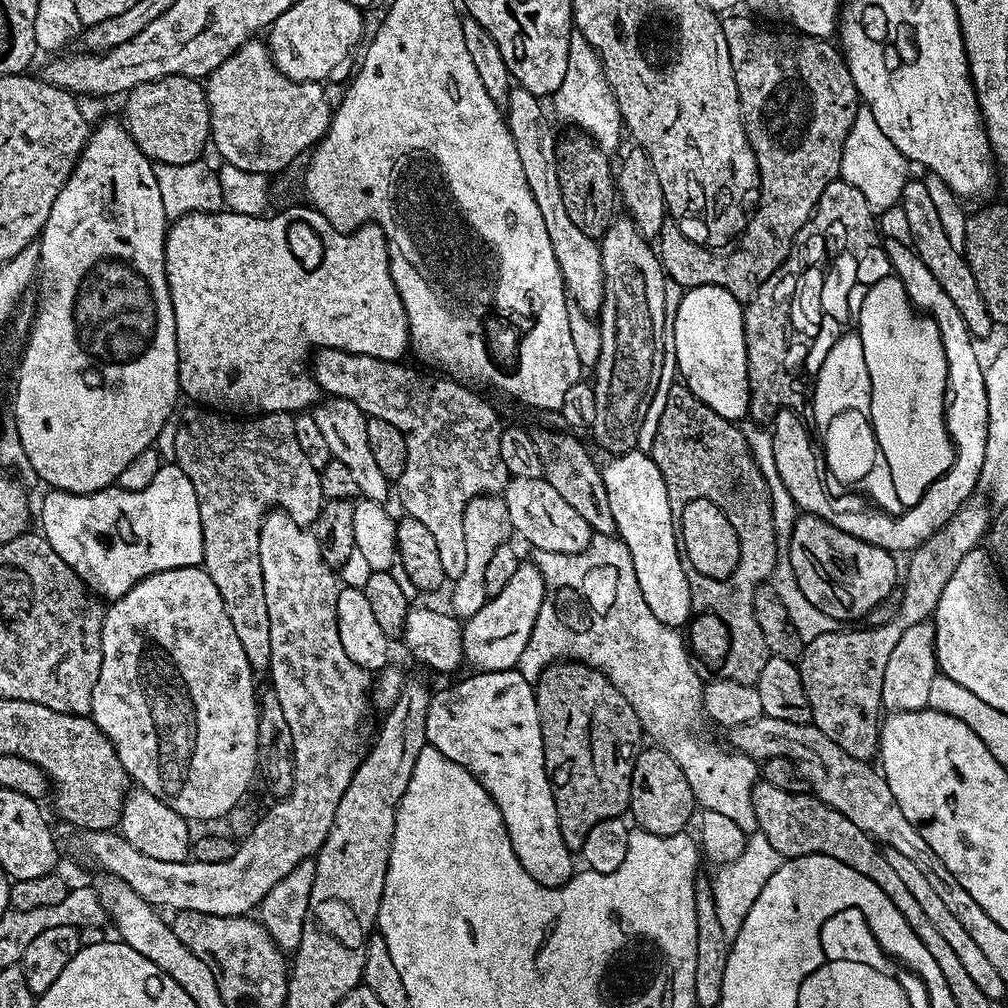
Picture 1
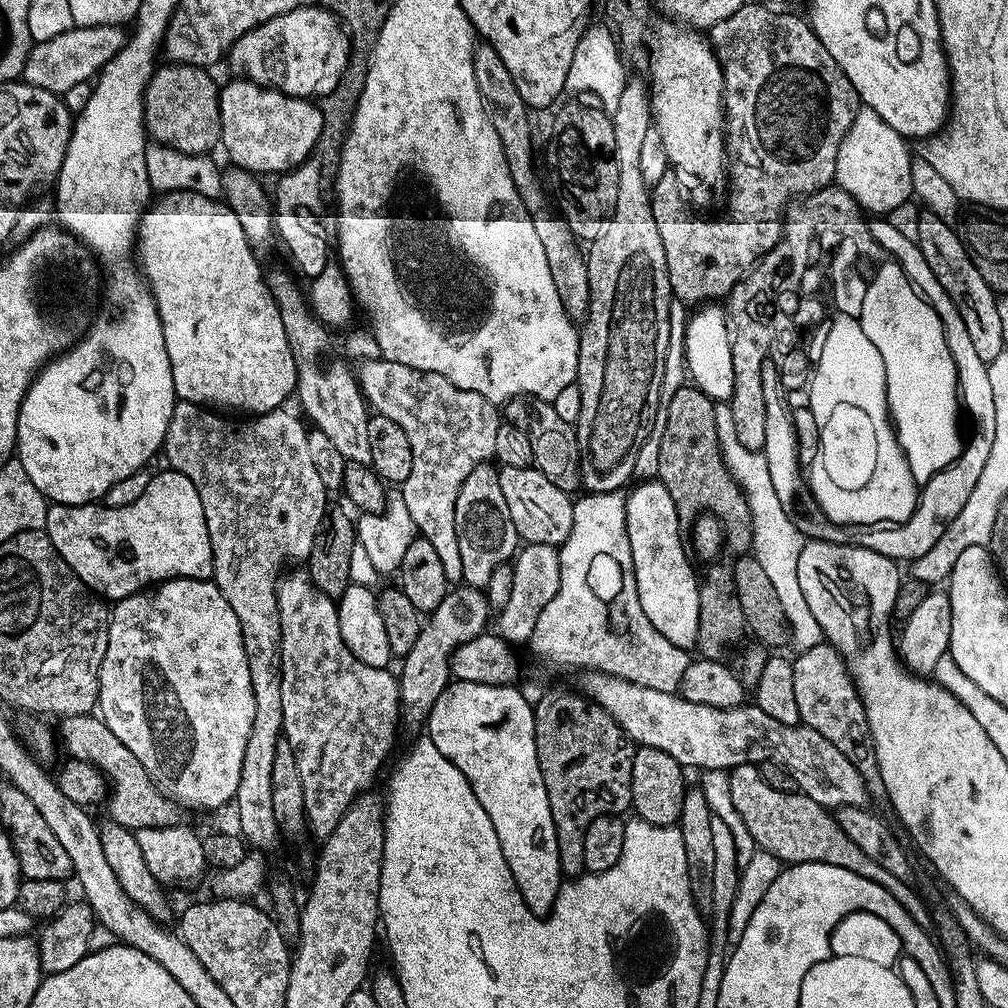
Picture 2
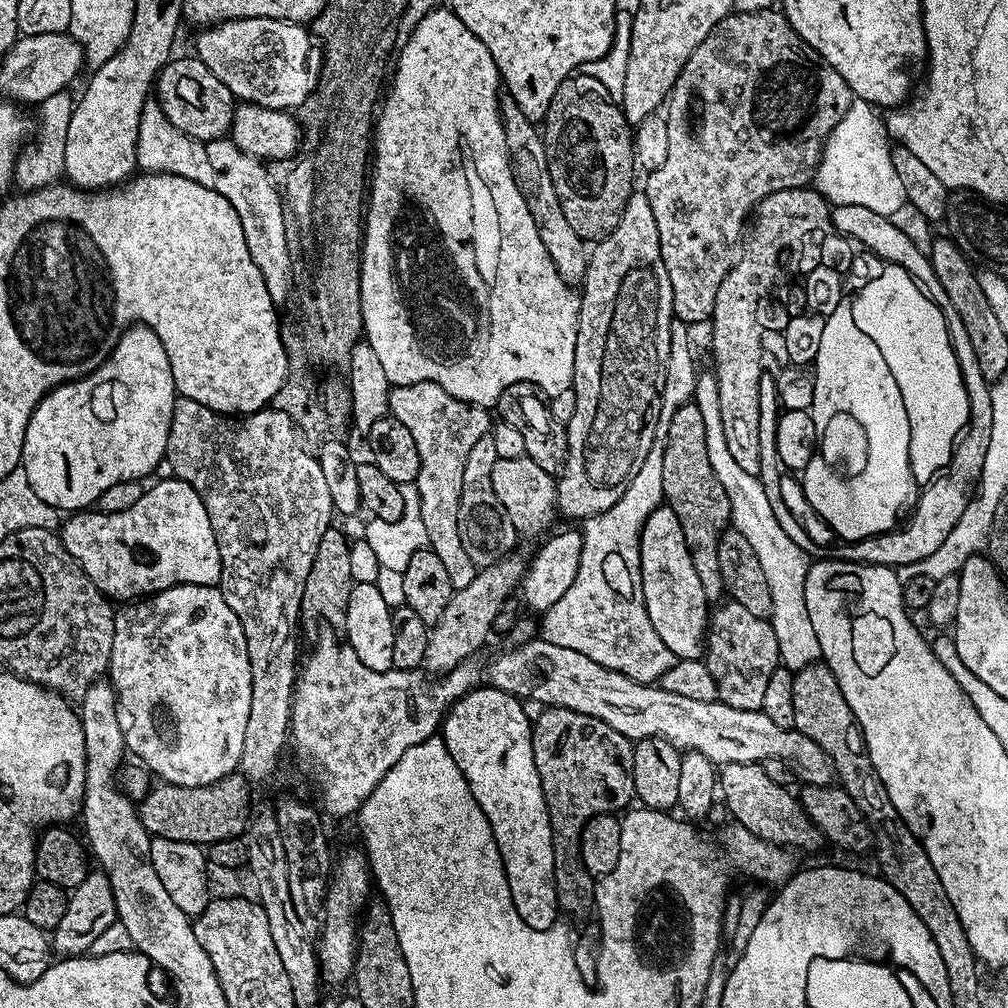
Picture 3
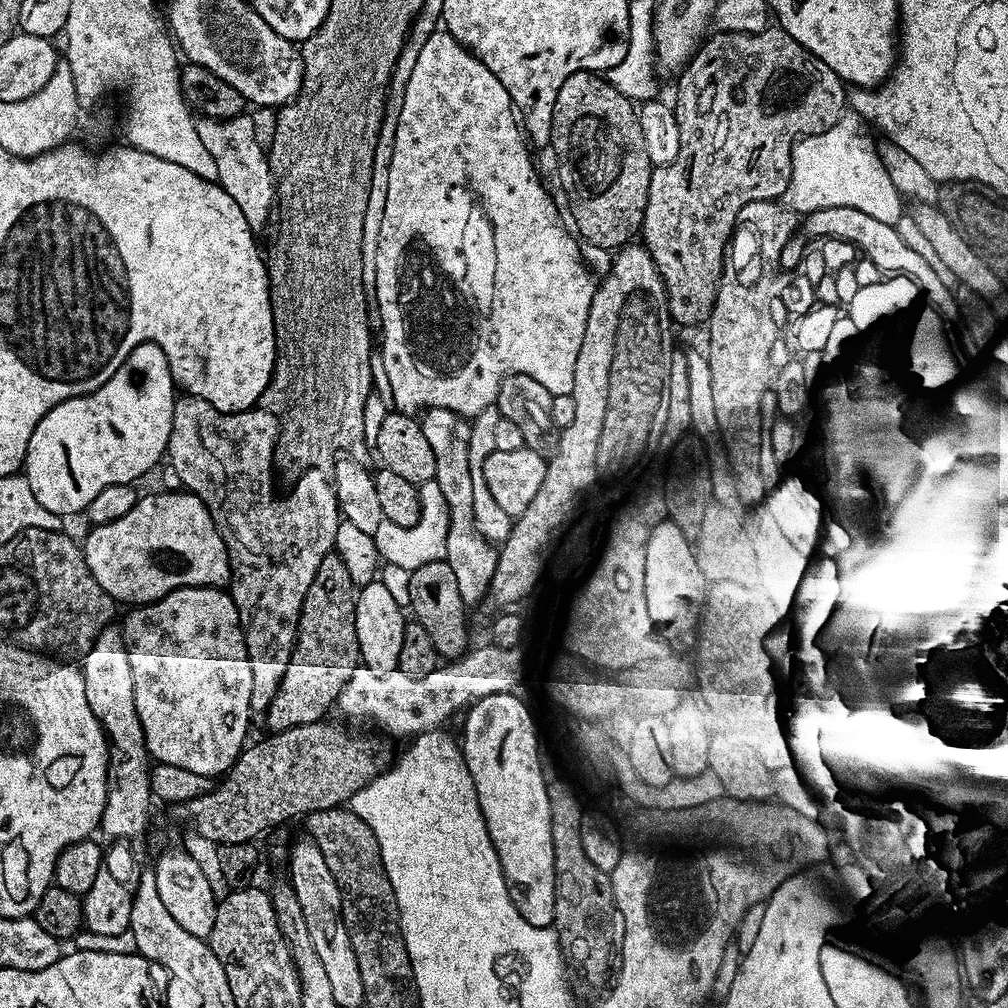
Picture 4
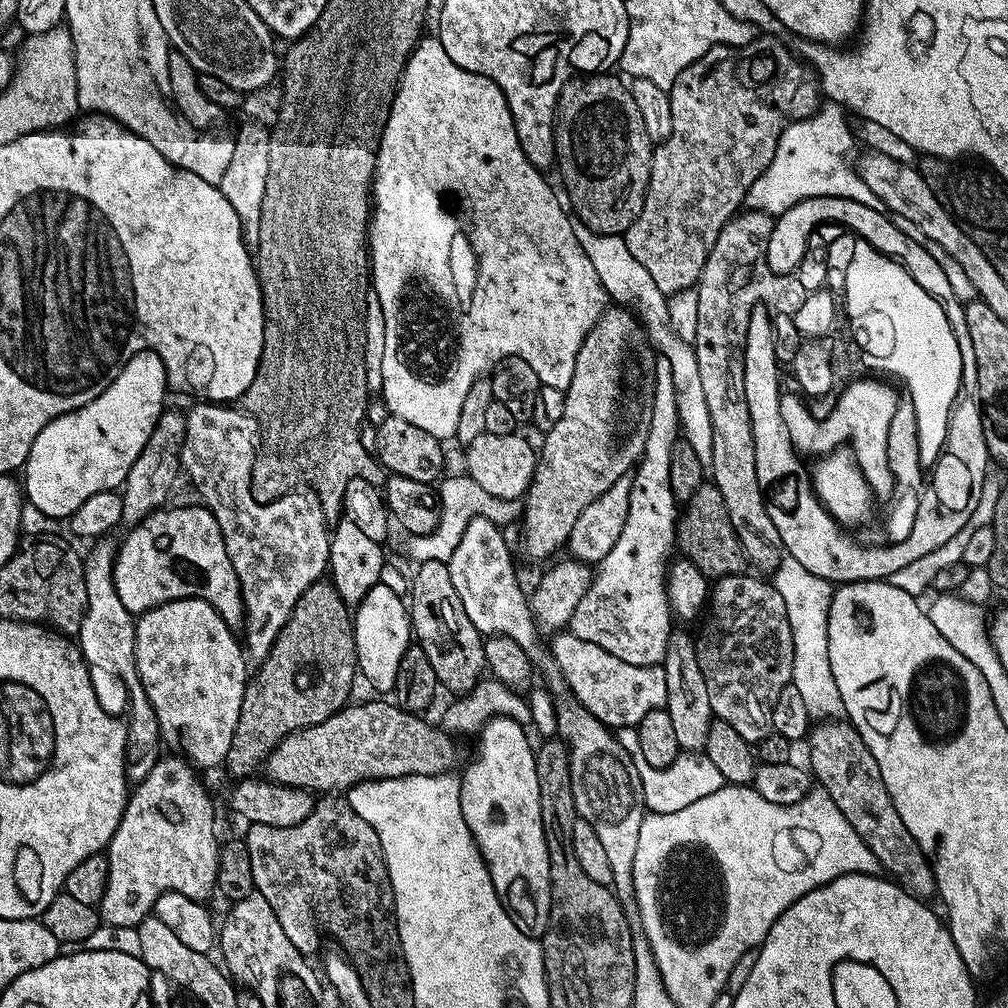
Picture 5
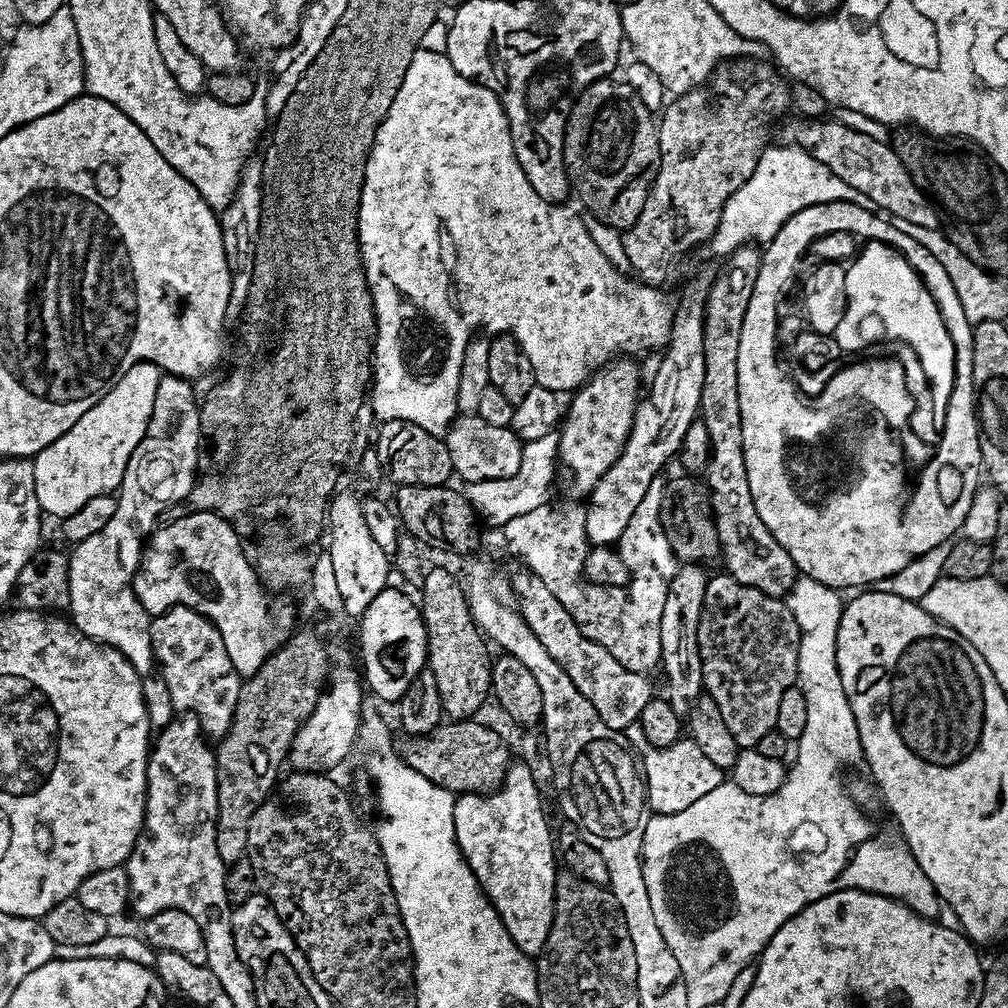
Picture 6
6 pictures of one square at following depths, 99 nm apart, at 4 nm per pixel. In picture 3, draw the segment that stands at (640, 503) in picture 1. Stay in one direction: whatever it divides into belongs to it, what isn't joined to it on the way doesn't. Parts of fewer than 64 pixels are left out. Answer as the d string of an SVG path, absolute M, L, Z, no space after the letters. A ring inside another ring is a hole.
M667 506L654 509L640 531L640 569L642 570L642 594L646 614L650 614L650 622L654 630L658 630L658 638L670 646L677 660L699 660L705 655L705 635L708 630L710 603L702 590L701 579L694 570L690 550L687 549L685 535L682 534L682 523L678 522L678 514Z

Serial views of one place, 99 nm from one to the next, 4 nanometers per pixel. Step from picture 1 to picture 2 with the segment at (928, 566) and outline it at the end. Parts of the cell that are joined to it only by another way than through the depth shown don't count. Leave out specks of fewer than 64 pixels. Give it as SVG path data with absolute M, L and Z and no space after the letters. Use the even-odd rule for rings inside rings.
M827 642L801 651L797 656L798 658L792 660L794 699L798 702L798 714L802 723L807 728L818 730L818 734L834 742L834 746L838 746L838 750L842 750L842 754L846 754L846 758L854 762L873 801L887 801L886 786L878 770L876 747L866 722L864 703L860 700L860 693L856 690L856 684L844 664L844 659Z

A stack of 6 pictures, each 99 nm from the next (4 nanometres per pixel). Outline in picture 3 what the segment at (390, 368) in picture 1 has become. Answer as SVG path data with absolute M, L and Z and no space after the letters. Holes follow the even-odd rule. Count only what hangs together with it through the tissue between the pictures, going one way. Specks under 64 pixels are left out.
M414 382L413 384L397 384L389 394L389 413L414 437L418 445L418 478L416 489L420 499L420 513L422 514L422 526L426 526L427 547L431 548L438 559L442 561L442 567L450 578L453 589L467 586L476 577L478 566L462 550L462 538L458 538L458 502L462 498L462 470L466 470L466 458L470 458L470 450L474 450L474 442L478 442L490 432L489 409L480 408L476 404L467 404L465 400L454 398L442 390L440 384L434 382Z

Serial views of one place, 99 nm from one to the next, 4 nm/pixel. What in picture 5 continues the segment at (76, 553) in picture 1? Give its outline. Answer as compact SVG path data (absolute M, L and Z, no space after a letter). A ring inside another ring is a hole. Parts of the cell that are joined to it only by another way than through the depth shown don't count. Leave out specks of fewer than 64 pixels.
M164 506L151 512L129 531L132 533L124 541L122 539L119 541L112 573L122 606L126 606L128 612L139 614L146 610L154 610L154 606L162 606L171 600L198 598L210 602L210 606L214 606L214 610L222 614L222 618L232 629L239 629L244 623L244 599L240 593L238 574L234 574L230 554L226 554L226 542L222 538L222 530L214 514L203 506L168 507Z

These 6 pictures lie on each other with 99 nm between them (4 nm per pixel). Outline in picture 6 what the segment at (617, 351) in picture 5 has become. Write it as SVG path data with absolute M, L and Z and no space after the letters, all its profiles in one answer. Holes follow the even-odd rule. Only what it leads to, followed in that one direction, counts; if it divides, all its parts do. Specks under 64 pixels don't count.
M613 358L604 365L603 368L597 368L579 388L576 389L571 397L572 405L567 405L566 411L562 416L562 423L558 428L560 437L559 463L568 471L568 492L569 497L584 498L589 492L598 486L598 482L614 462L622 454L622 450L628 441L628 435L634 422L637 404L641 403L642 392L640 396L640 368L632 360L620 360L624 358Z

